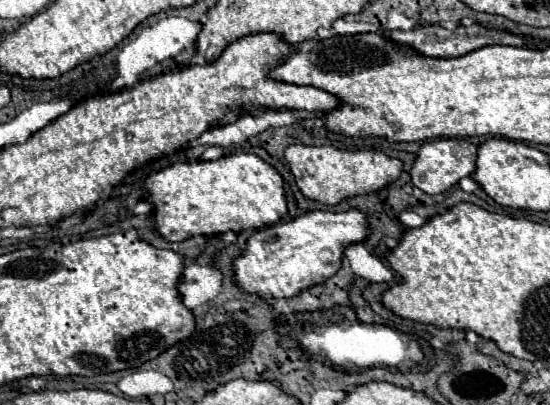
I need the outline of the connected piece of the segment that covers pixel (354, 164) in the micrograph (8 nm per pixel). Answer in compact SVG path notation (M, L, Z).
M294 144L288 146L284 154L302 194L322 204L338 204L344 198L376 192L392 184L402 172L402 162L380 150L340 150L334 146Z

